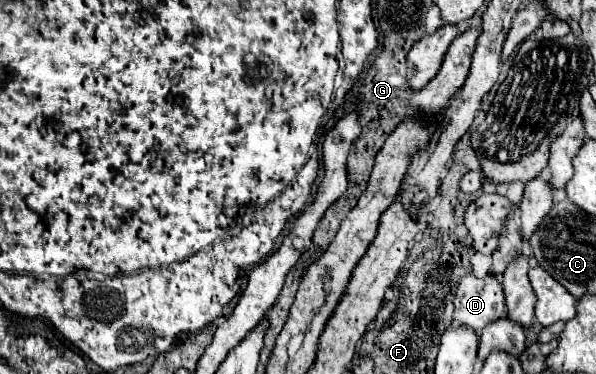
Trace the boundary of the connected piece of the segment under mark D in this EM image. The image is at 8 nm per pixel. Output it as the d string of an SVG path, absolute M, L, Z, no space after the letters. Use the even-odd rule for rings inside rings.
M469 274L461 278L455 290L455 322L481 332L487 324L499 320L505 312L505 296L493 276L477 278Z

